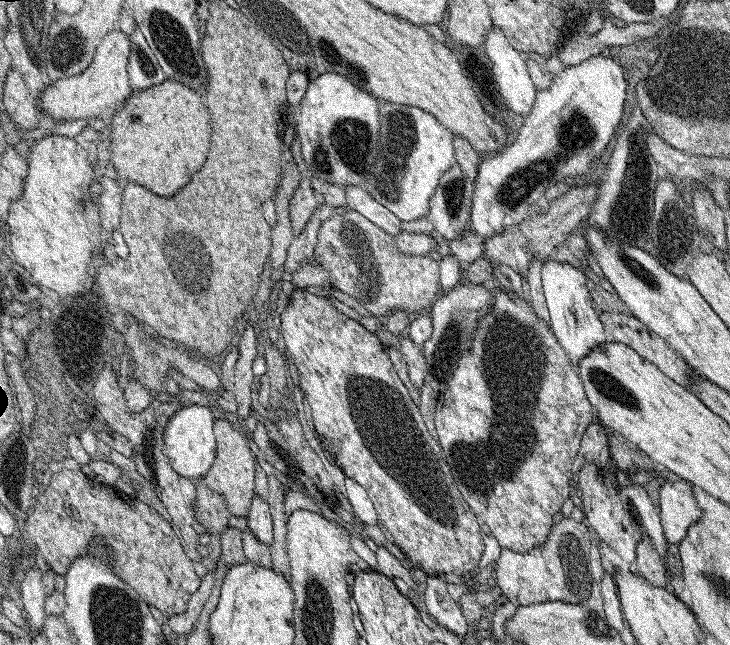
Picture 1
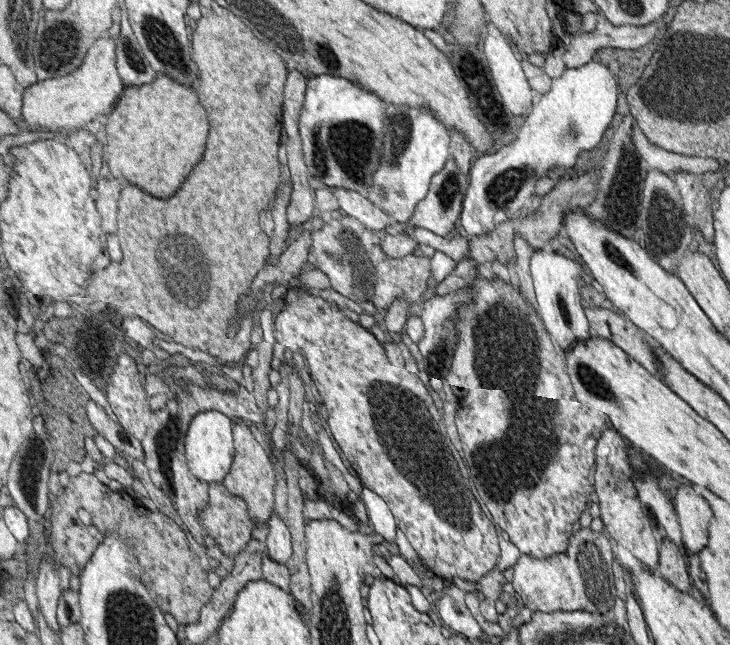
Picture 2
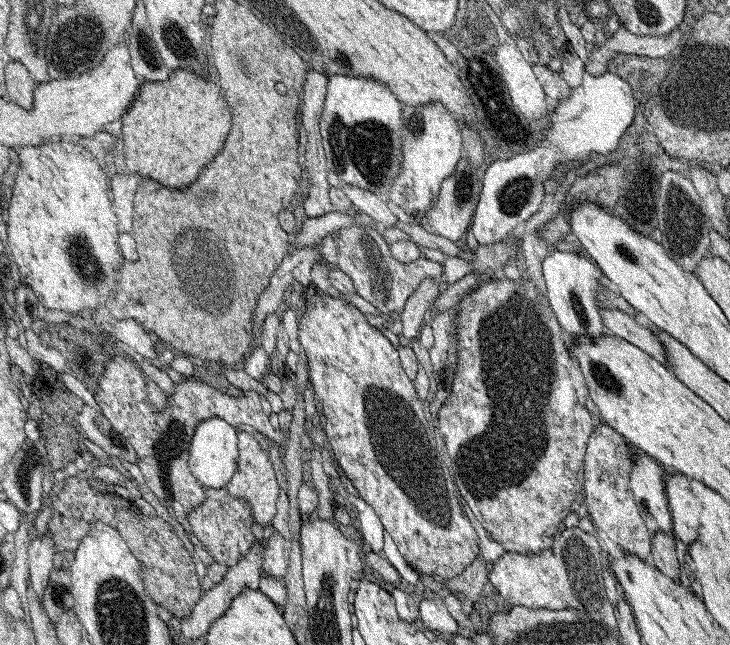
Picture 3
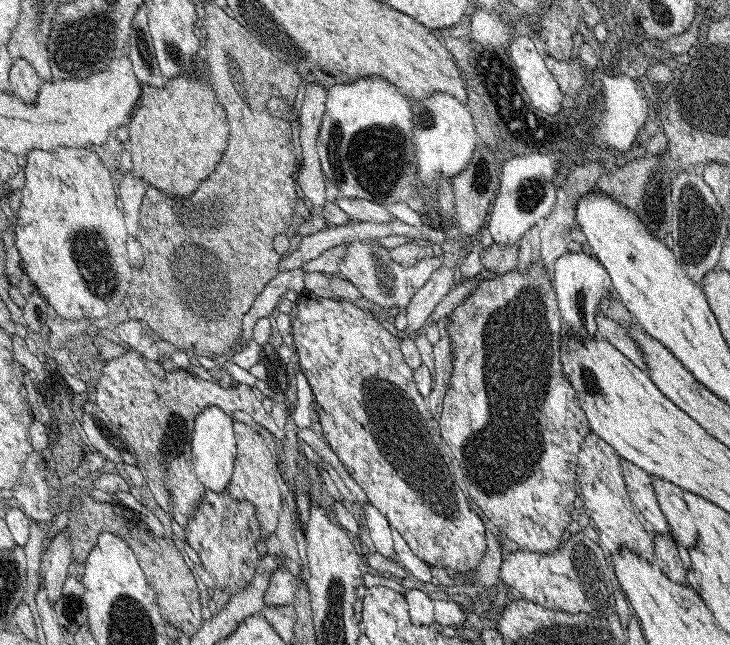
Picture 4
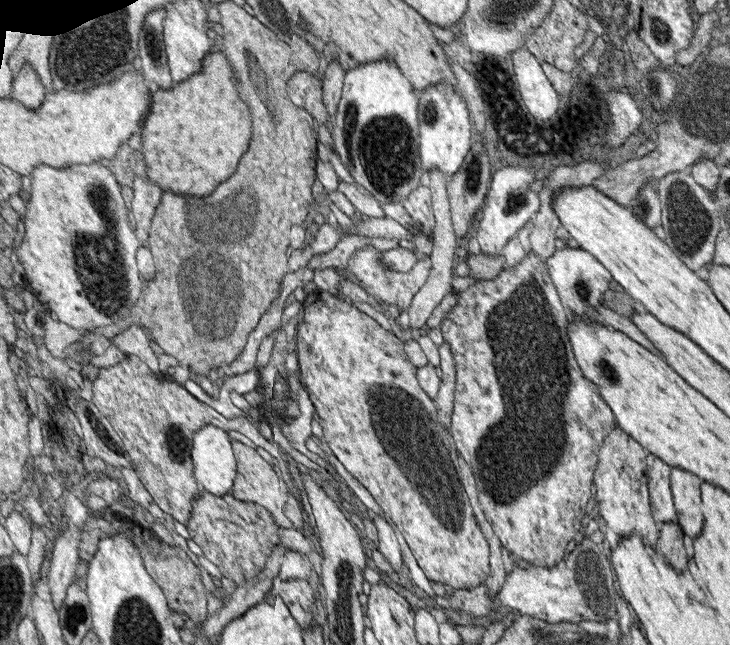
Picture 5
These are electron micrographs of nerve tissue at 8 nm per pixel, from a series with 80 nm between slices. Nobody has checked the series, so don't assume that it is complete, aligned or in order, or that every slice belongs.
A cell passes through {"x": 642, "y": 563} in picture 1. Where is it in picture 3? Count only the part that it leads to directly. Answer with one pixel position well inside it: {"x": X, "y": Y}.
{"x": 663, "y": 559}

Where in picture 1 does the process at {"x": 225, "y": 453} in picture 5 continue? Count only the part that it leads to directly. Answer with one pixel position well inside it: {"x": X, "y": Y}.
{"x": 192, "y": 441}

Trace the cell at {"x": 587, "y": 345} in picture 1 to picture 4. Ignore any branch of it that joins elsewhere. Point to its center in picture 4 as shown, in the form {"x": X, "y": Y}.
{"x": 580, "y": 284}

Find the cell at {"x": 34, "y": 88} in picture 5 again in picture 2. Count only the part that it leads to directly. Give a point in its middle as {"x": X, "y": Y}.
{"x": 9, "y": 93}

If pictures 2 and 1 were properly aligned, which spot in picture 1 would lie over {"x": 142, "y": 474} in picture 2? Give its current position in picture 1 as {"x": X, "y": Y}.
{"x": 131, "y": 472}

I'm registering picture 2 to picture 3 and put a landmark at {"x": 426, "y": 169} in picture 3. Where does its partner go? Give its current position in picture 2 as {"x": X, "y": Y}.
{"x": 419, "y": 168}

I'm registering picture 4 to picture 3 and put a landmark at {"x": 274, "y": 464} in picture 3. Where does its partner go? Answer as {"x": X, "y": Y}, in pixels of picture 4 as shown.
{"x": 266, "y": 455}

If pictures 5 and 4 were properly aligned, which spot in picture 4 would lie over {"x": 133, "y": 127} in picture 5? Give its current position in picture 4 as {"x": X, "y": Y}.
{"x": 128, "y": 120}

